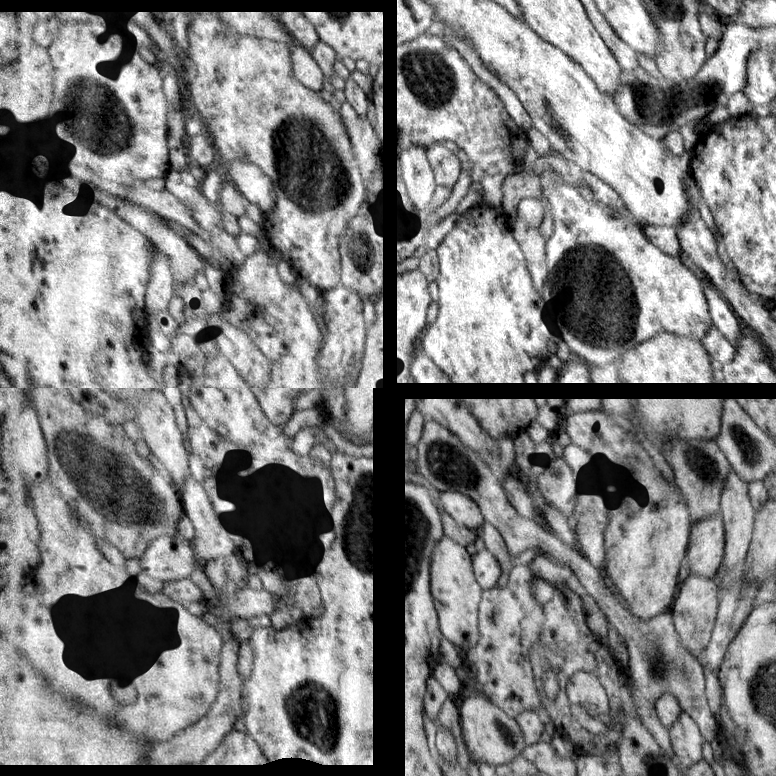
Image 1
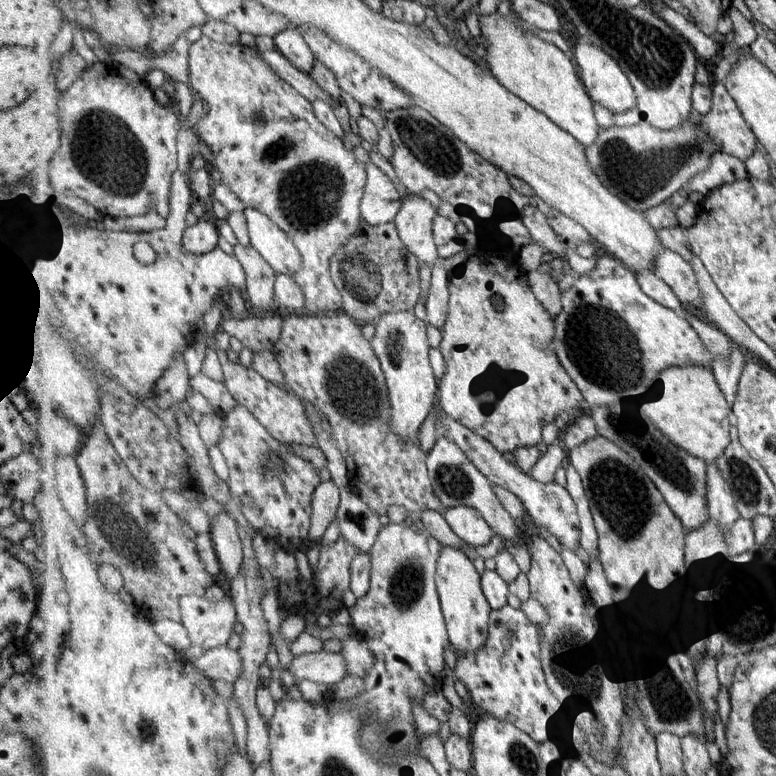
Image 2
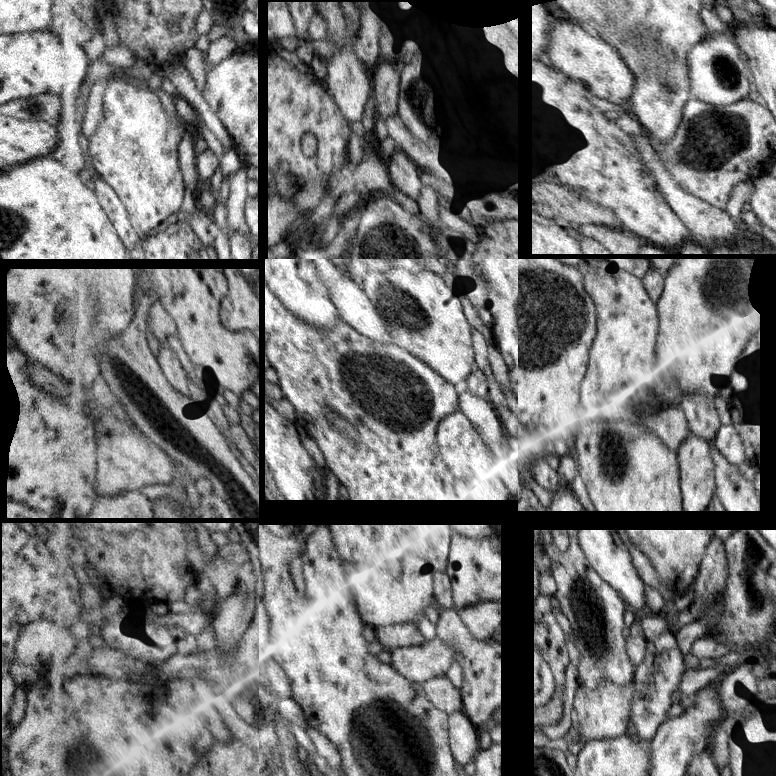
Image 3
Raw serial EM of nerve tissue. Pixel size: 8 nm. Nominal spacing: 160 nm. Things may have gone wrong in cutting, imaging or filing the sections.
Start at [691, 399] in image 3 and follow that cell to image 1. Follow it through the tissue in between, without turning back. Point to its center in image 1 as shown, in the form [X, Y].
[740, 514]

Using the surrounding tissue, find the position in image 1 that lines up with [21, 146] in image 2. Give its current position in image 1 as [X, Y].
[2, 102]

